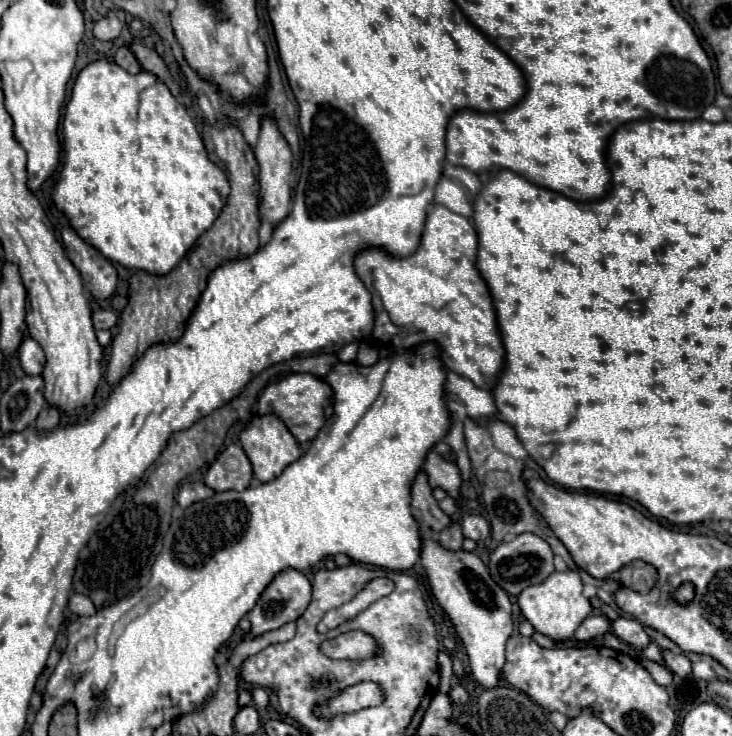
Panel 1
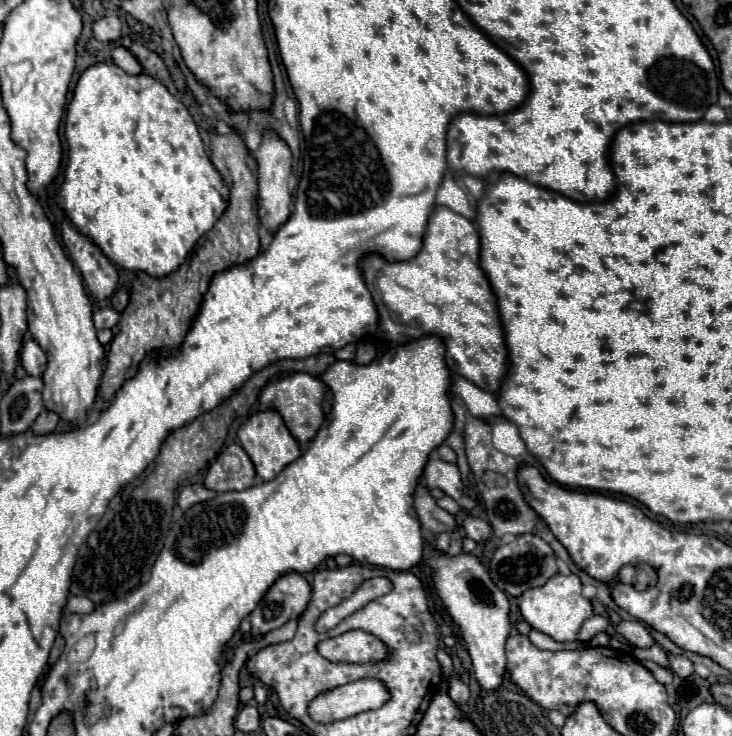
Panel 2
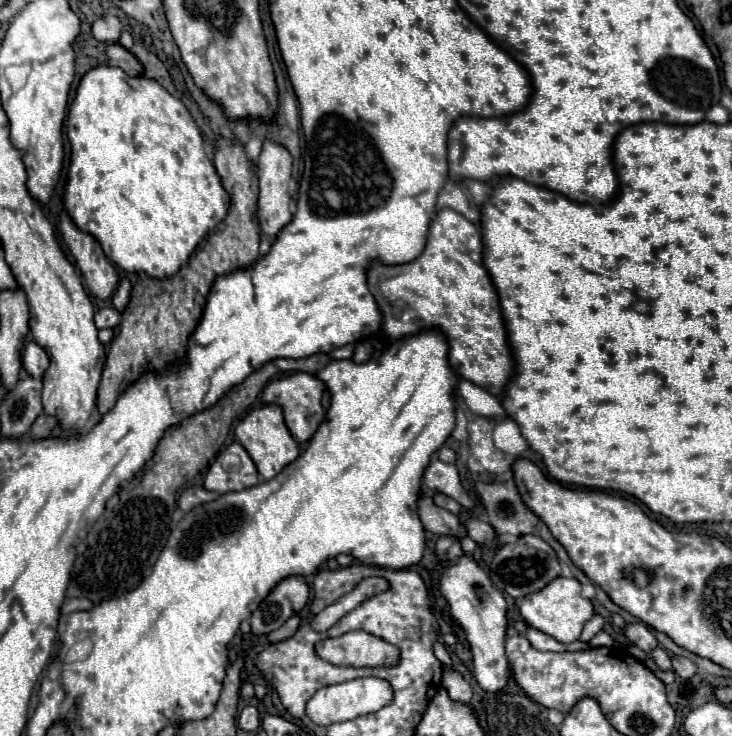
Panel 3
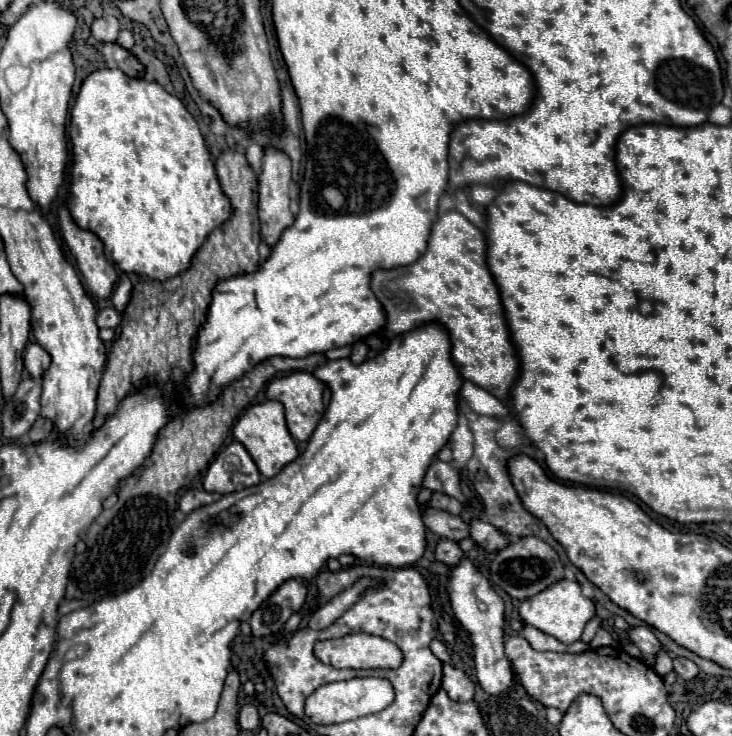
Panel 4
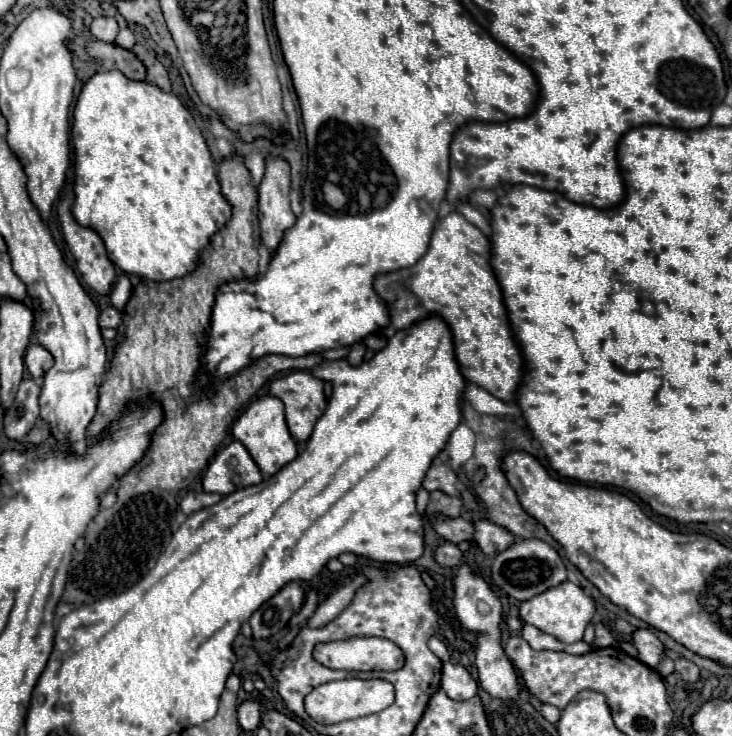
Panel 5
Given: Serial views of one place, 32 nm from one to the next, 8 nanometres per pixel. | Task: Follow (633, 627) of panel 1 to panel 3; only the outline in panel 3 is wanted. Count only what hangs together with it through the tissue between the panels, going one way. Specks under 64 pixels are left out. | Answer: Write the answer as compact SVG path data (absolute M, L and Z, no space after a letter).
M628 624L624 628L624 634L628 636L628 640L632 644L642 648L644 652L652 652L654 648L658 648L658 640L654 638L652 630L648 626L644 626L644 624Z

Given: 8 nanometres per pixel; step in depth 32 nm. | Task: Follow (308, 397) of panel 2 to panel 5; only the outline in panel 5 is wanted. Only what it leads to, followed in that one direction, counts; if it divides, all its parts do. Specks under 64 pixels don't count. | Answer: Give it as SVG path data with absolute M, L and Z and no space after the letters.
M296 370L284 378L276 378L270 386L270 394L284 402L290 434L300 442L308 440L316 420L326 408L324 380L306 370Z

